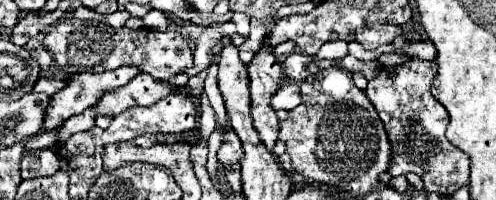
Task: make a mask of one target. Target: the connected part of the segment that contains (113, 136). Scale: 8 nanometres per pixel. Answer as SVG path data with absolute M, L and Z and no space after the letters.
M172 94L148 108L142 108L142 106L136 106L136 108L130 108L118 116L112 118L110 126L104 130L102 134L102 142L104 144L112 144L112 142L122 142L122 140L132 140L140 134L146 134L146 132L184 132L184 130L194 130L196 128L196 106L194 102L184 96L184 94Z

